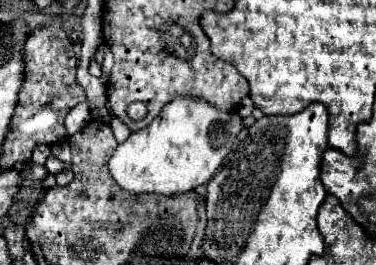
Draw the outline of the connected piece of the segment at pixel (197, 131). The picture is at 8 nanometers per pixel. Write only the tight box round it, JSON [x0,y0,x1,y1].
[110,99,242,195]

